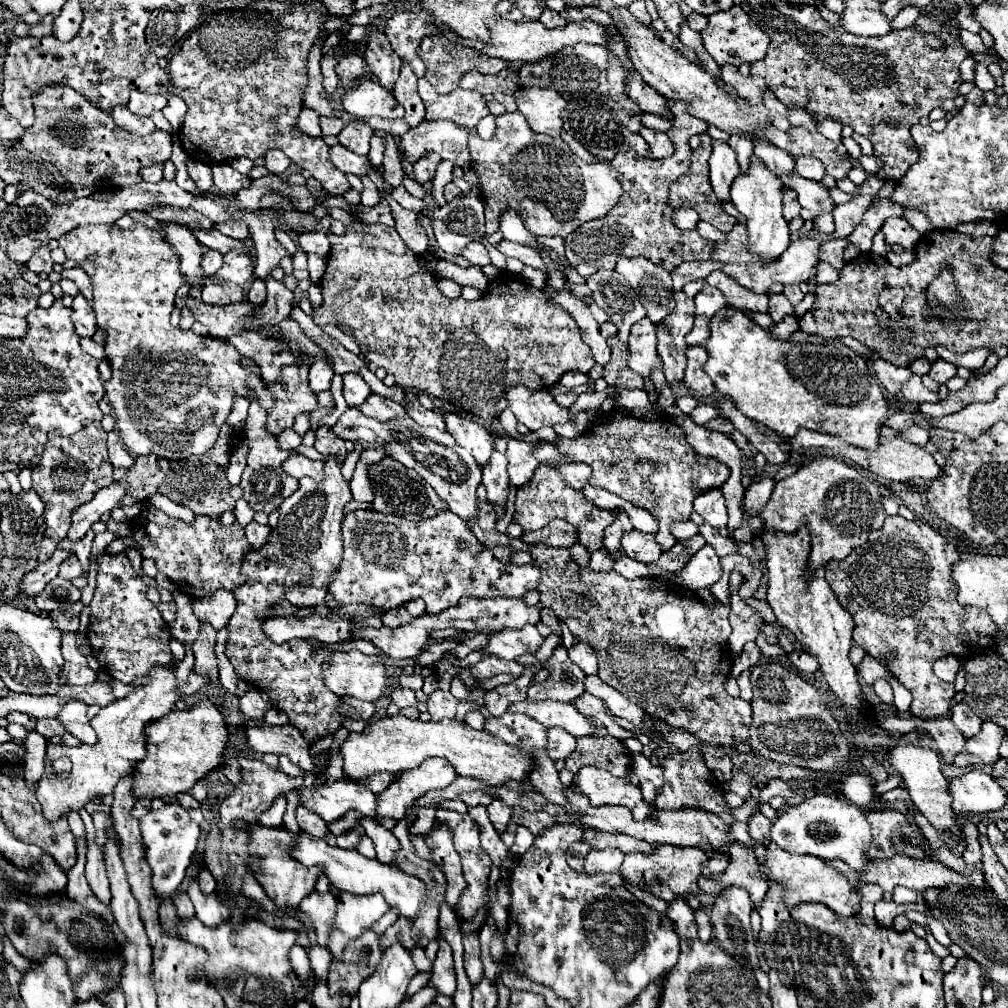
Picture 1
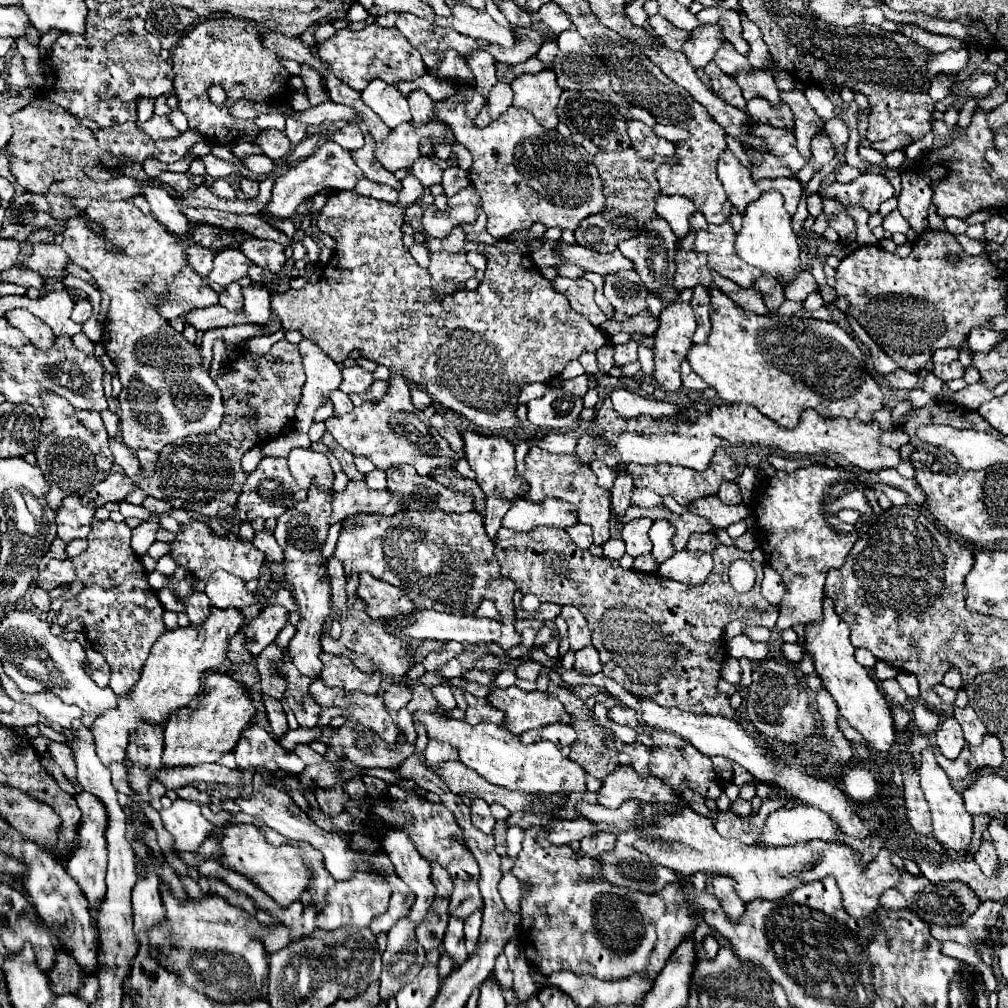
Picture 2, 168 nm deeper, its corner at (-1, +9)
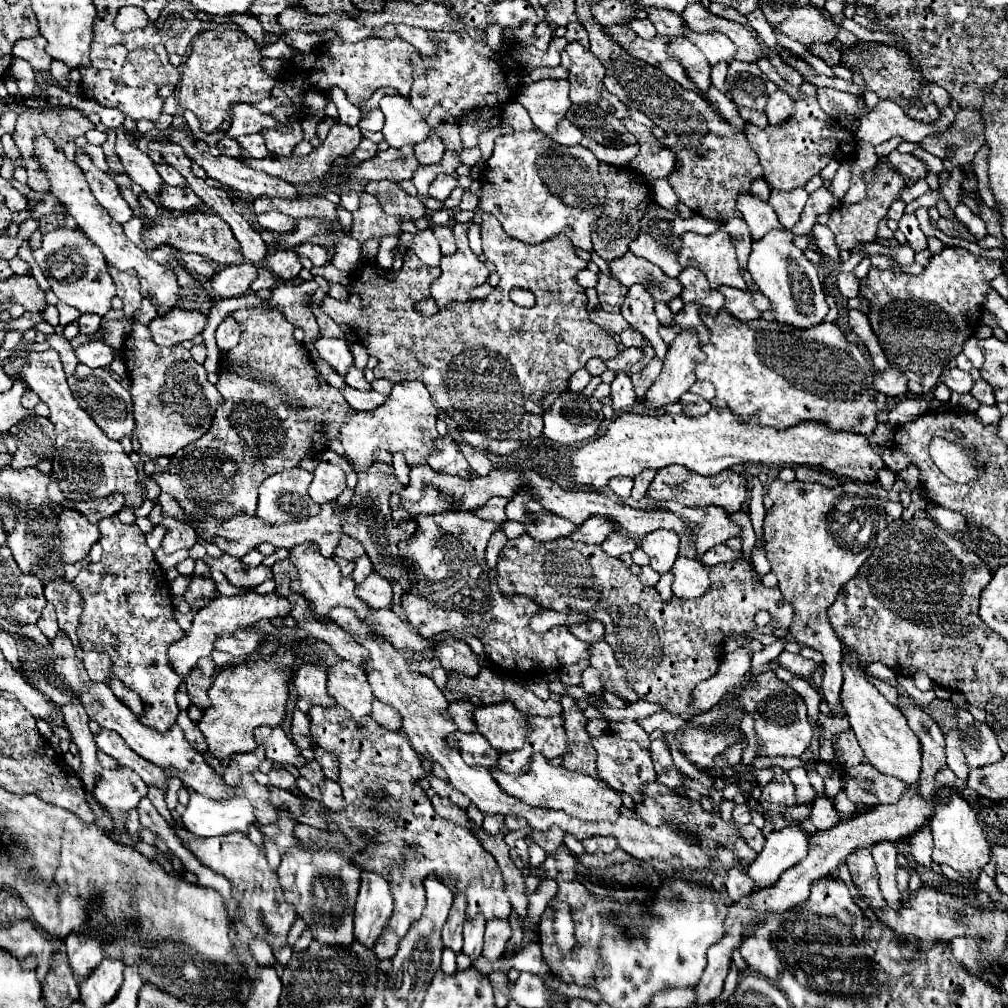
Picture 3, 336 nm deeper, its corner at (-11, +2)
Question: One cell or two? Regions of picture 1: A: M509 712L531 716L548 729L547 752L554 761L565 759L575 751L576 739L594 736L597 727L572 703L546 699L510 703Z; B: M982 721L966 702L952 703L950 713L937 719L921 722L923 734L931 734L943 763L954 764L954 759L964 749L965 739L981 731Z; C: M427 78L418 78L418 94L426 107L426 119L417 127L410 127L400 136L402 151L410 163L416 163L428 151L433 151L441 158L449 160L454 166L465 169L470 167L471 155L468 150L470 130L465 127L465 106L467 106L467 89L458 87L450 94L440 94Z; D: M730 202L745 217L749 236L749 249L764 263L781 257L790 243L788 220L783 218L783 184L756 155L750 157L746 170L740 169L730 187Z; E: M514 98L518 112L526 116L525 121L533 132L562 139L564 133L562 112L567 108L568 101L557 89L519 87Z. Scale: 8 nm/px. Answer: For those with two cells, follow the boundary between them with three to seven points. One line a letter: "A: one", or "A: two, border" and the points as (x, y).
A: two, border (548, 729), (554, 726), (562, 727), (575, 739)
B: two, border (949, 714), (950, 720), (965, 738)
C: two, border (425, 119), (448, 119), (455, 124), (464, 126)
D: one
E: one

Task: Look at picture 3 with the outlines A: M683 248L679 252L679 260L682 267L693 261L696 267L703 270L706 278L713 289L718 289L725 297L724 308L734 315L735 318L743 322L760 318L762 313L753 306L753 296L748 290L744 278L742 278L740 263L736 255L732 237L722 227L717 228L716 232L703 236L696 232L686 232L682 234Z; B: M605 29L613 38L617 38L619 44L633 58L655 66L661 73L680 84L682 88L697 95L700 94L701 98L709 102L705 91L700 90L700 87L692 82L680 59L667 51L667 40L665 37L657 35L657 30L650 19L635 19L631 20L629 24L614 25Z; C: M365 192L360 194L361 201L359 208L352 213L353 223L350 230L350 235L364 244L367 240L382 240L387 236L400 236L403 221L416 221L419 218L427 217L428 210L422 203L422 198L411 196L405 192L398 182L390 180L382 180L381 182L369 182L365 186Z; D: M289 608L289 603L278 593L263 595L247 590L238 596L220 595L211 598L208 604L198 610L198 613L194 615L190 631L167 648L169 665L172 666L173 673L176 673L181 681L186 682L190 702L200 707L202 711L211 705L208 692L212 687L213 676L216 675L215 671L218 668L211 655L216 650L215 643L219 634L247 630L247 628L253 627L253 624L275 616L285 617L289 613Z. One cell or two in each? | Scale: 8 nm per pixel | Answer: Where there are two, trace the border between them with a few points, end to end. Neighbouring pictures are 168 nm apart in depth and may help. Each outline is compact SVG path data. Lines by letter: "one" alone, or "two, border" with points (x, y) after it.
A: two, border (718, 288), (724, 284), (747, 290)
B: two, border (627, 24), (641, 37), (656, 35)
C: two, border (365, 192), (370, 193), (388, 214), (399, 216), (403, 220)
D: two, border (210, 657), (203, 657), (191, 669), (184, 678), (185, 680)

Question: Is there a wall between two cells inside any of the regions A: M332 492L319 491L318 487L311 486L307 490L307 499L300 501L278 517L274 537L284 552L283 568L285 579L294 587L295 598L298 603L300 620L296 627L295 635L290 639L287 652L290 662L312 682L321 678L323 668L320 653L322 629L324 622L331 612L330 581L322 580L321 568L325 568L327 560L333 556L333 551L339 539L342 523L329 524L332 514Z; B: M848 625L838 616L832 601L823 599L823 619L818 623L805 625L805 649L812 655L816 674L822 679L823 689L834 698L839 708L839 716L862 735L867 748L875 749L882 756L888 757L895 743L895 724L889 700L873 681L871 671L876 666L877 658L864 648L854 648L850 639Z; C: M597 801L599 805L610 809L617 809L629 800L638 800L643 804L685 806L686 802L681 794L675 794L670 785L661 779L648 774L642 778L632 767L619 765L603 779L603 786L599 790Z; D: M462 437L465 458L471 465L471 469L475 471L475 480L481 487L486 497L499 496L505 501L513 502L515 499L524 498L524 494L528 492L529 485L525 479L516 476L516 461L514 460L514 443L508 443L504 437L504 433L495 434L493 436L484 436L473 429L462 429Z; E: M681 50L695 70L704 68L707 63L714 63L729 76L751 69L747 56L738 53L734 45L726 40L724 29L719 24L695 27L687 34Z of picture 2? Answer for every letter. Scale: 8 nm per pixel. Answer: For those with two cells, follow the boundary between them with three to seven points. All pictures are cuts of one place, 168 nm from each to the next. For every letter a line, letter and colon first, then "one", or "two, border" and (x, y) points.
A: two, border (330, 525), (327, 529), (326, 538), (321, 545), (321, 553), (327, 559)
B: two, border (855, 648), (855, 660), (870, 671)
C: one
D: one
E: two, border (725, 39), (714, 52), (711, 62)

